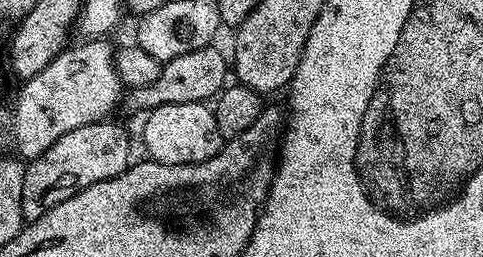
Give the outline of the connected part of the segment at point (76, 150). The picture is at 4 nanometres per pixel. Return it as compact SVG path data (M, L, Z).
M113 119L96 121L75 131L67 131L63 139L51 143L43 155L32 158L25 166L23 179L23 215L26 222L39 219L51 207L71 199L79 191L91 187L100 181L118 177L129 168L129 133Z

